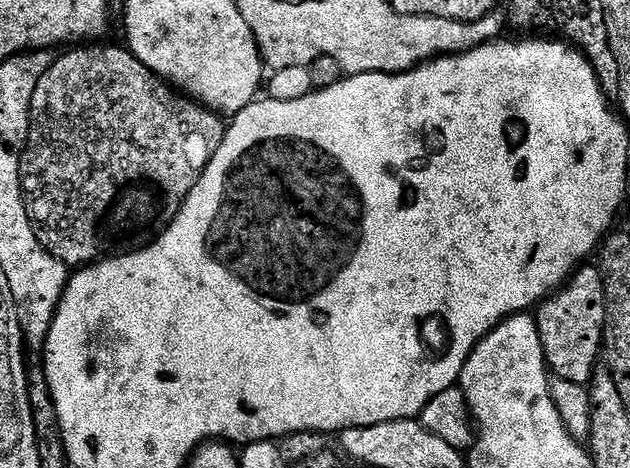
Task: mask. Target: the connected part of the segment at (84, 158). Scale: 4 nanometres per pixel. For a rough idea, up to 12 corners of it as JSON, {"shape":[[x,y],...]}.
{"shape":[[131,50],[34,88],[20,189],[69,268],[155,242],[224,139]]}

